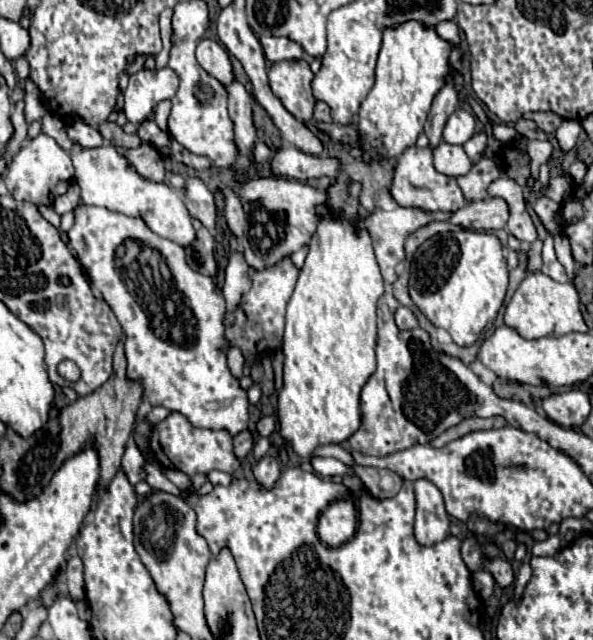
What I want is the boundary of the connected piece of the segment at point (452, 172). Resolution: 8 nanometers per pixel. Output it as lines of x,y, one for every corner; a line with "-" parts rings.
439,142
433,148
433,164
435,170
447,176
463,176
471,170
471,160
465,154
463,146
455,146
455,144
447,144
447,142

